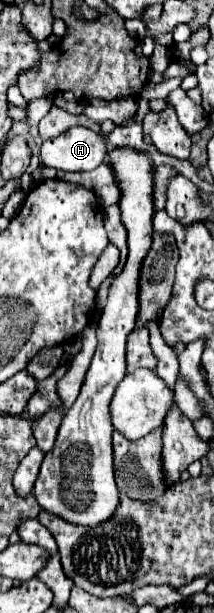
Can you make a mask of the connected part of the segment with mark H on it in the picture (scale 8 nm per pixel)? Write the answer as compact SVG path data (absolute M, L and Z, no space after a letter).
M72 127L66 133L42 143L40 159L46 167L62 171L92 171L106 155L100 133L88 127Z

